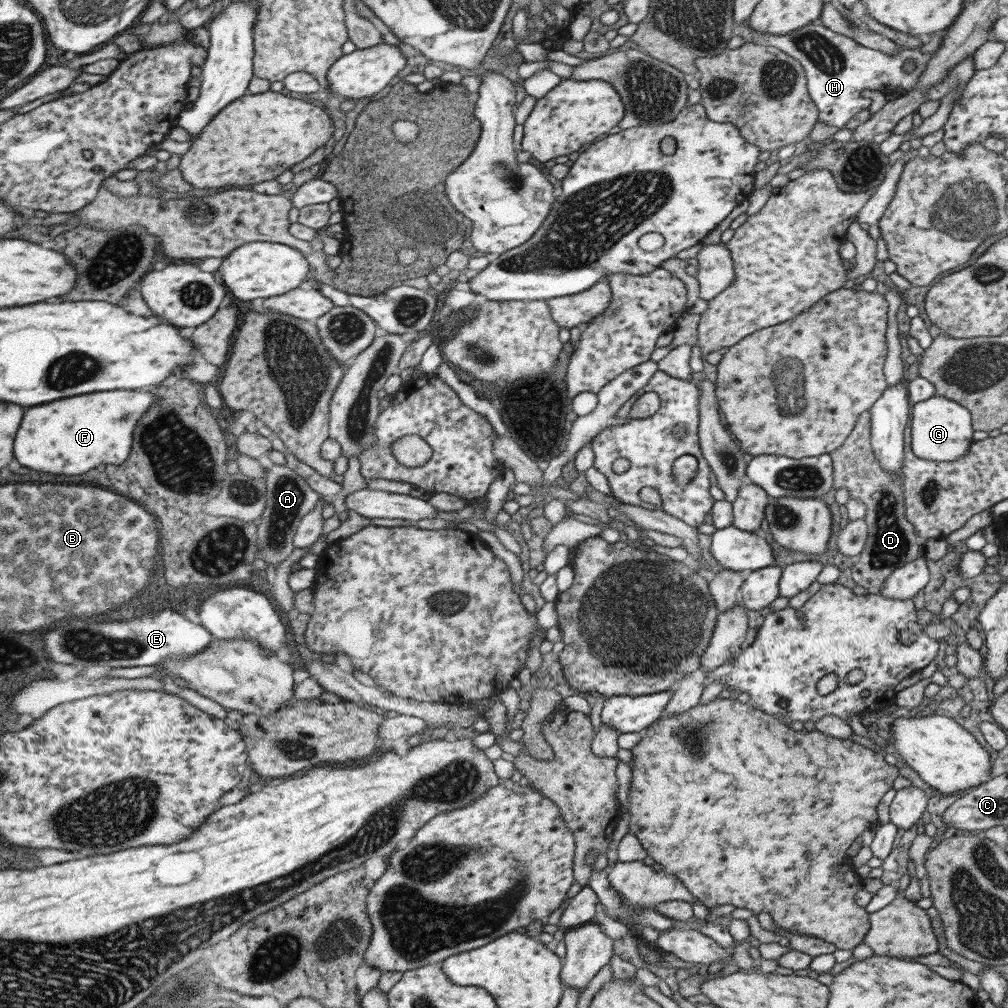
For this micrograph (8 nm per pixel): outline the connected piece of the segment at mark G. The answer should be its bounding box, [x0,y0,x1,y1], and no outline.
[909,395,973,463]

